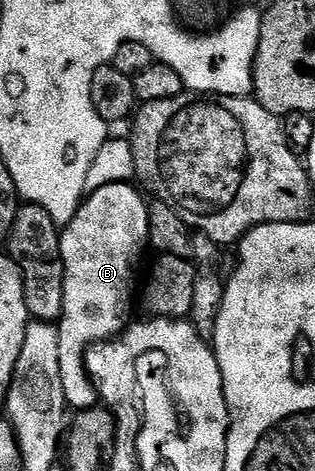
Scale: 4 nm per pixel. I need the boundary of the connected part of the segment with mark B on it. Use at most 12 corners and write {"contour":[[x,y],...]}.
{"contour":[[128,182],[61,230],[63,396],[99,402],[85,353],[130,321],[149,208]]}

